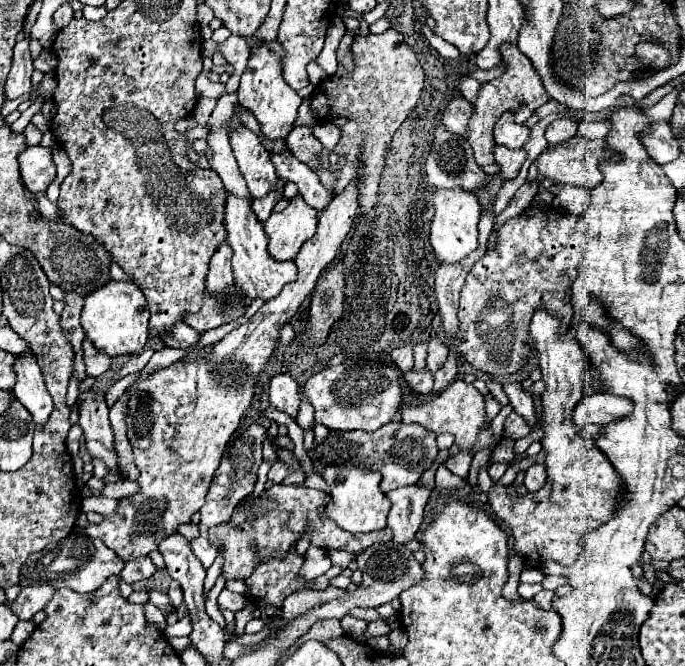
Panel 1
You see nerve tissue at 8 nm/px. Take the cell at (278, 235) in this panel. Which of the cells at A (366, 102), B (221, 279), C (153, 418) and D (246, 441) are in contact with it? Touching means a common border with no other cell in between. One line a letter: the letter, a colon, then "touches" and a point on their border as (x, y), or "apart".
A: apart
B: apart
C: touches (309, 238)
D: apart

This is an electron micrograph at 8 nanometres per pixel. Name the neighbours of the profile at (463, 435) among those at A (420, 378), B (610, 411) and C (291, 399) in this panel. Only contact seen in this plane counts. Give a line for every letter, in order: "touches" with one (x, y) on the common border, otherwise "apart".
A: touches (424, 396)
B: apart
C: apart

